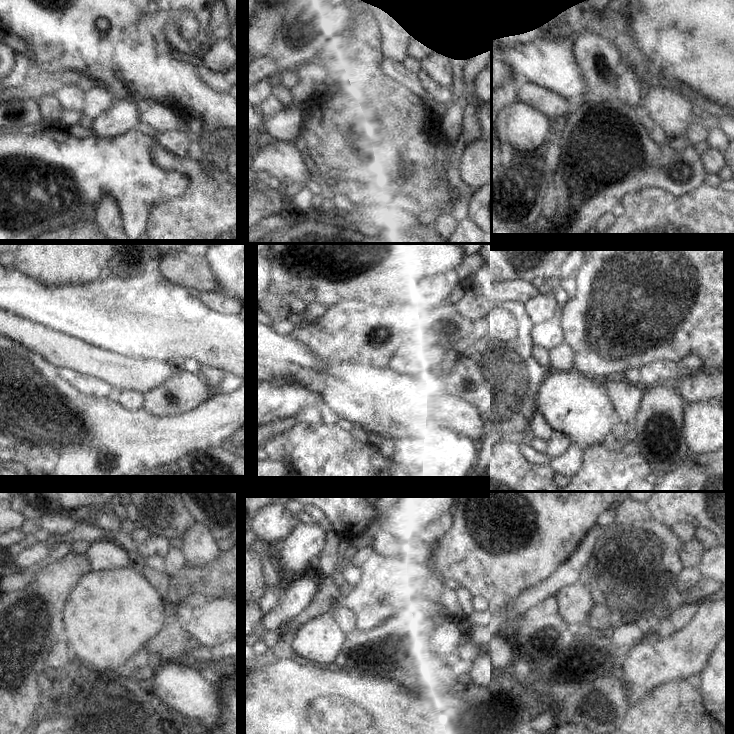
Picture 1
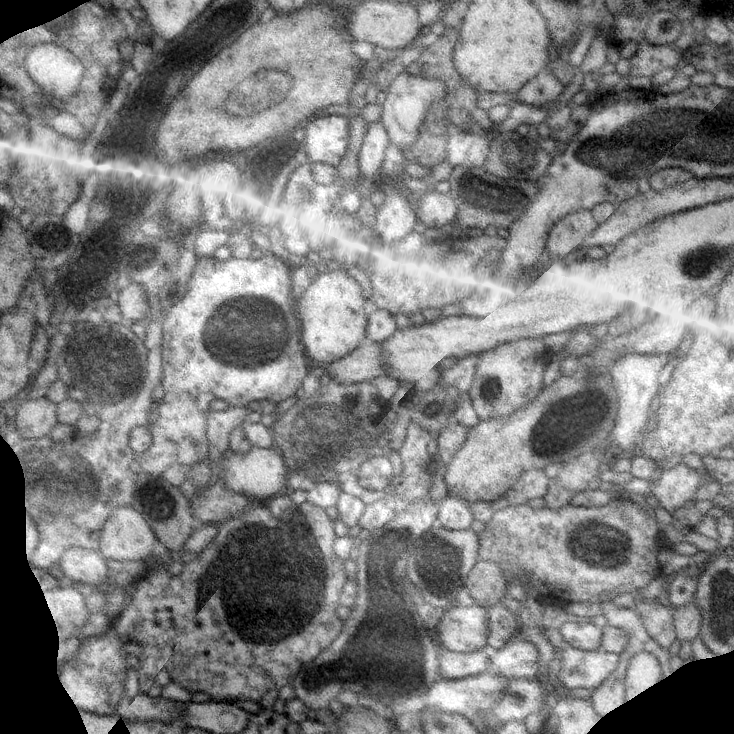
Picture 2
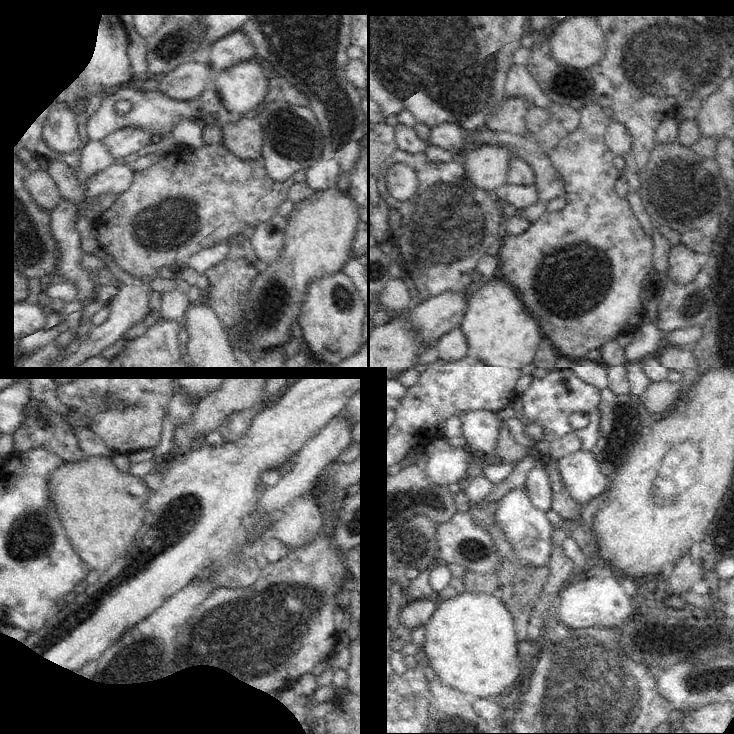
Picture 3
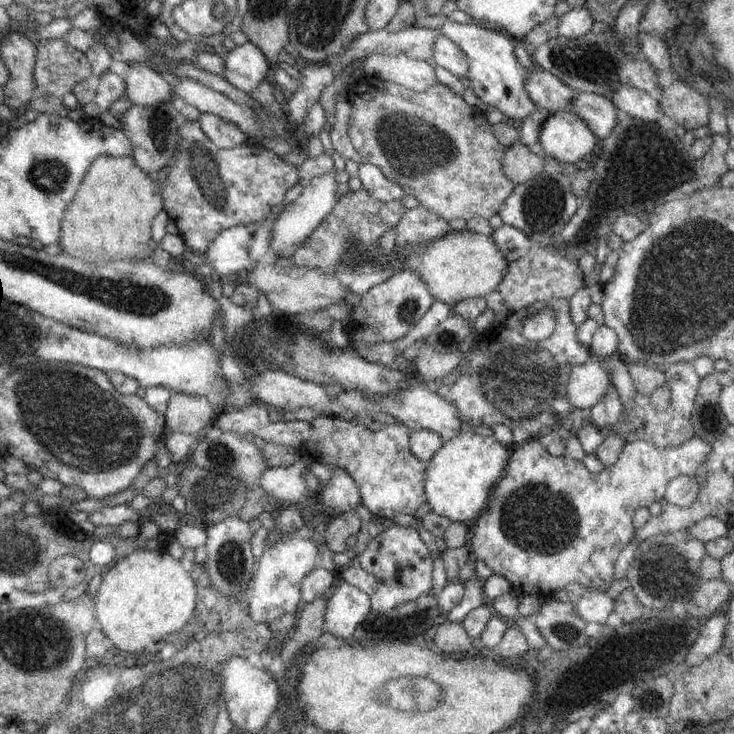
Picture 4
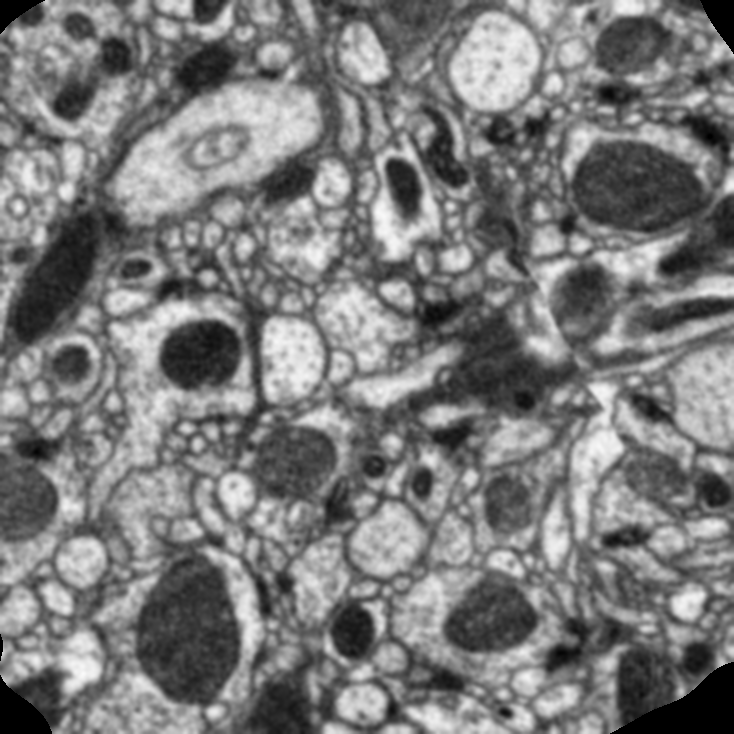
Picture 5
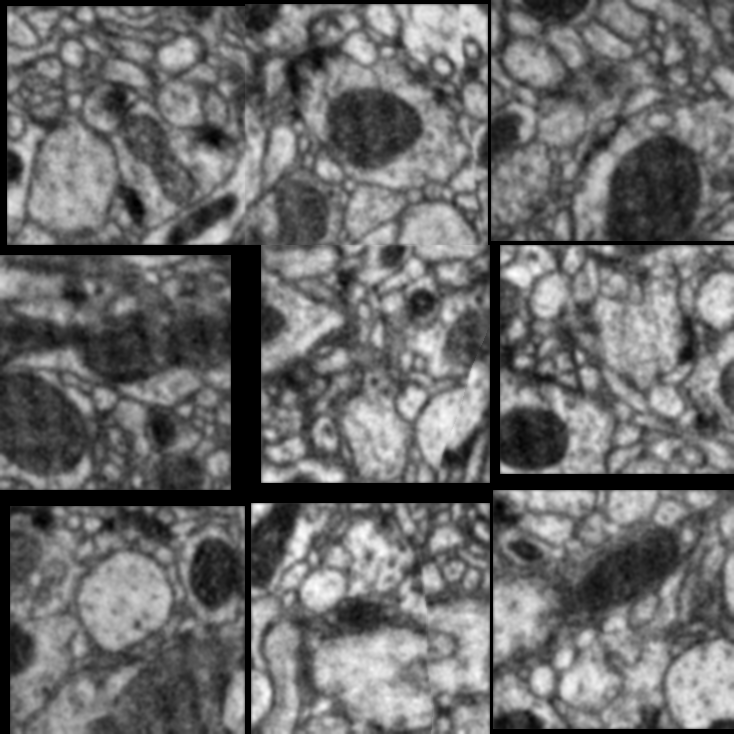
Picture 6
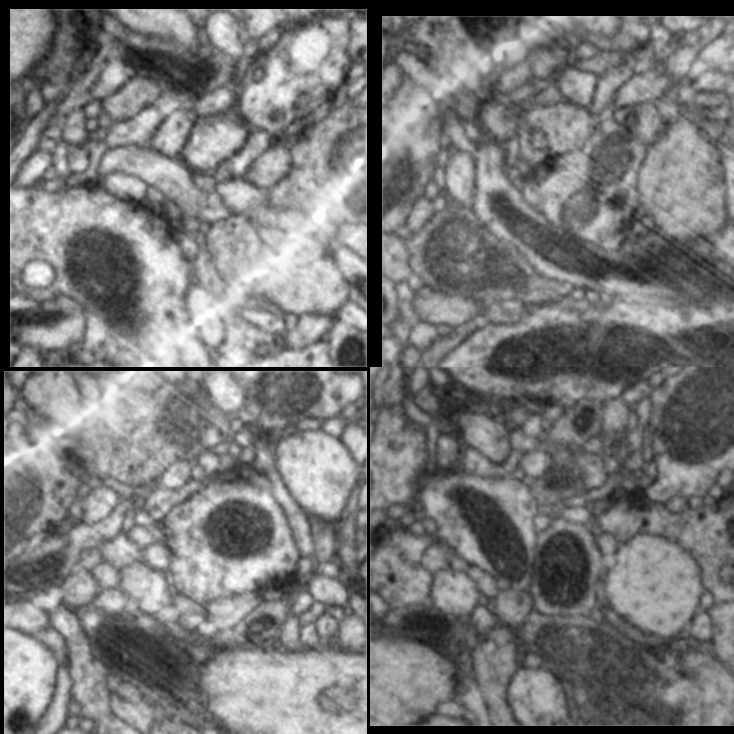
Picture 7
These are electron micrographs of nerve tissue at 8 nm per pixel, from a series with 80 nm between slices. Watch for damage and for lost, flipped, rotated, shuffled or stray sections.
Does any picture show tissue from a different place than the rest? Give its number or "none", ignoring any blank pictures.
none

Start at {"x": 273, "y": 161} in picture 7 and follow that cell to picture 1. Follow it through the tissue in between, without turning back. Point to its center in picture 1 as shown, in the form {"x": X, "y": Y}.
{"x": 480, "y": 163}

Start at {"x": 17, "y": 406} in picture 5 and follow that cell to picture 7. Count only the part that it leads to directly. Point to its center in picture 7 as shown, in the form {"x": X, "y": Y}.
{"x": 80, "y": 588}

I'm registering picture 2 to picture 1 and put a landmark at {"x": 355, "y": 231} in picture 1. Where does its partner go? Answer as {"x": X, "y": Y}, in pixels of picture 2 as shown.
{"x": 567, "y": 465}

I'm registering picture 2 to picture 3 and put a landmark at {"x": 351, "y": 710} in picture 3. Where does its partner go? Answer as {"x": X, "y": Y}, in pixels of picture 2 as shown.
{"x": 610, "y": 36}

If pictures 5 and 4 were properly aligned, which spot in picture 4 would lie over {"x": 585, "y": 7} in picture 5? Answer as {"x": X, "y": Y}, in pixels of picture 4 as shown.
{"x": 37, "y": 606}

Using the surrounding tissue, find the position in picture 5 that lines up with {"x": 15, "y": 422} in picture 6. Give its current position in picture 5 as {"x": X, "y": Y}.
{"x": 648, "y": 178}

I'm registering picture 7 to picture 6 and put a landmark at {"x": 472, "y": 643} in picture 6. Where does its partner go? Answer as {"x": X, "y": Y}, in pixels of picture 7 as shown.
{"x": 312, "y": 699}

